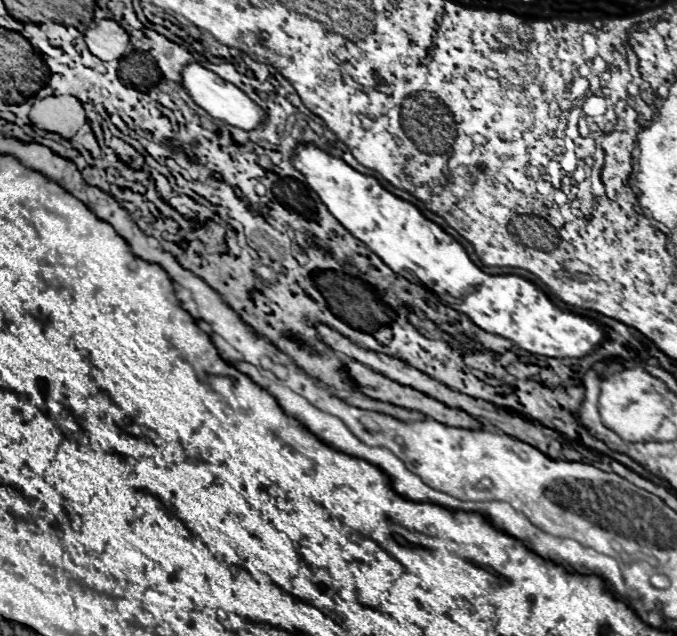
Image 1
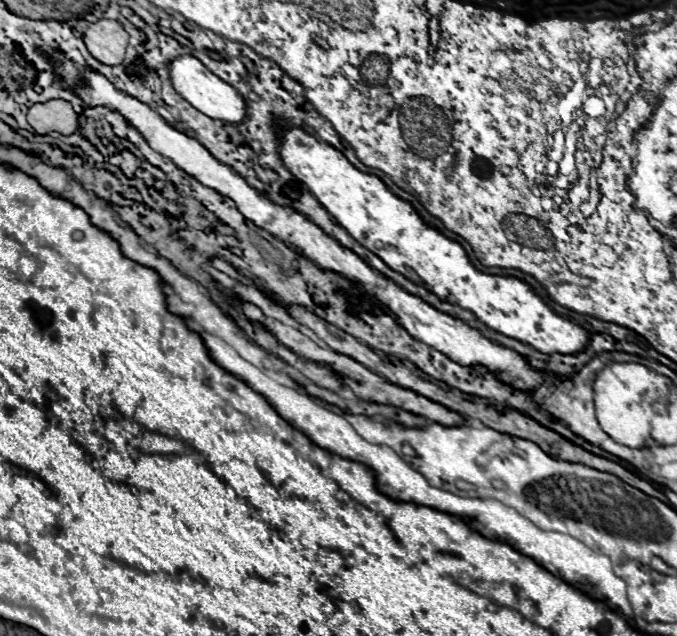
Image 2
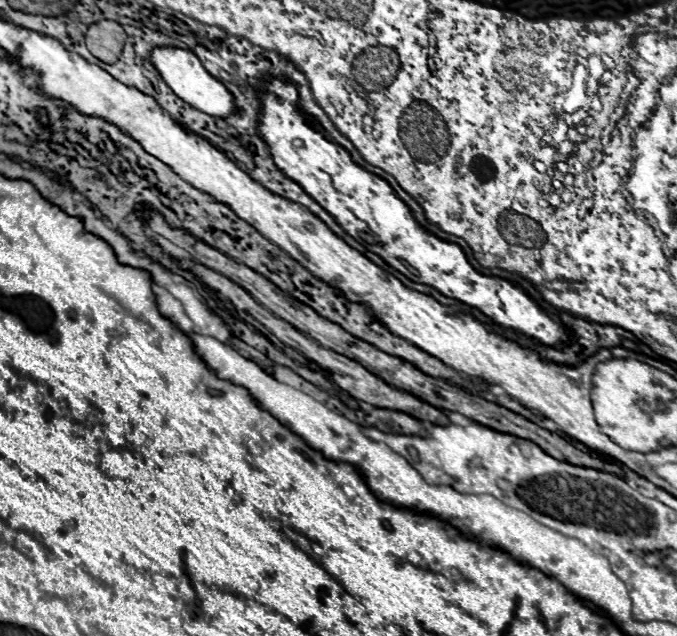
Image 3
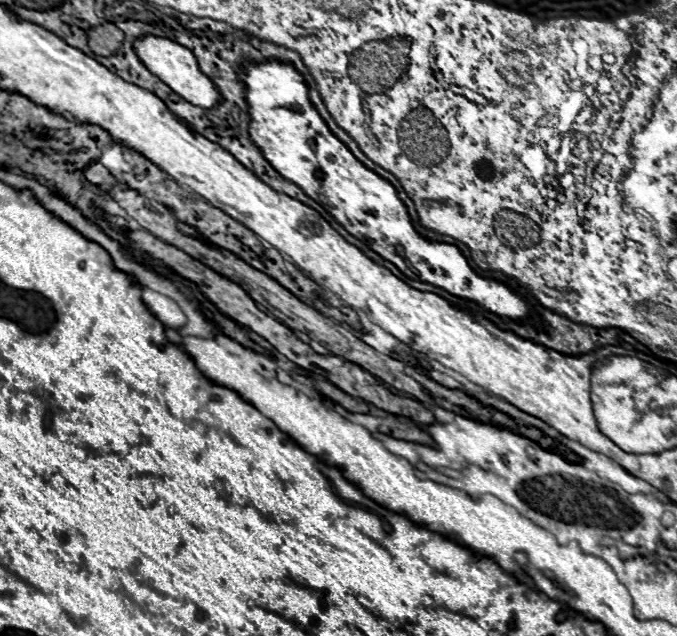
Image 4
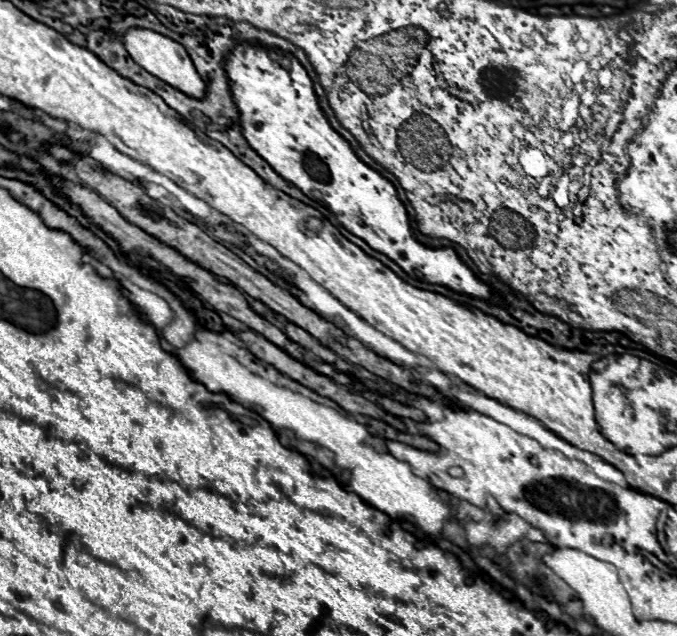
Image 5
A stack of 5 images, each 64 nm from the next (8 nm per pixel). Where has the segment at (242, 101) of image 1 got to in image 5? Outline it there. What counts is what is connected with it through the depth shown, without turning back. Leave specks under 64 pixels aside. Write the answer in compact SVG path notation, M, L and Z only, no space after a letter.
M132 28L124 34L124 46L126 46L128 54L134 58L134 62L140 64L152 76L164 80L166 84L172 84L172 88L184 92L186 96L192 96L192 98L204 98L206 96L206 82L196 72L194 62L182 44L178 44L178 42L158 34L158 32L152 32L152 30Z

